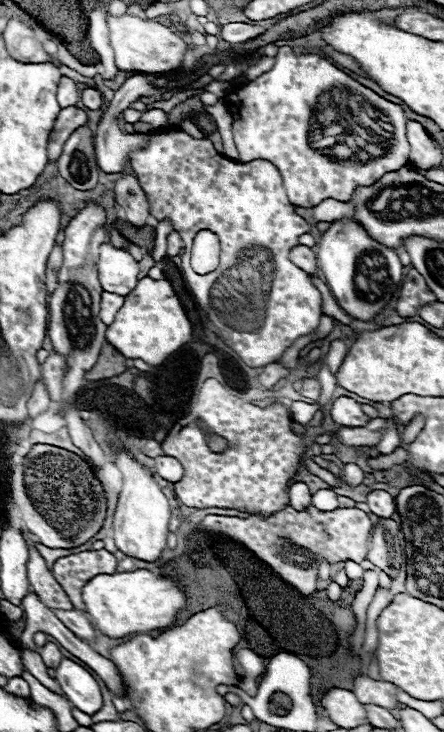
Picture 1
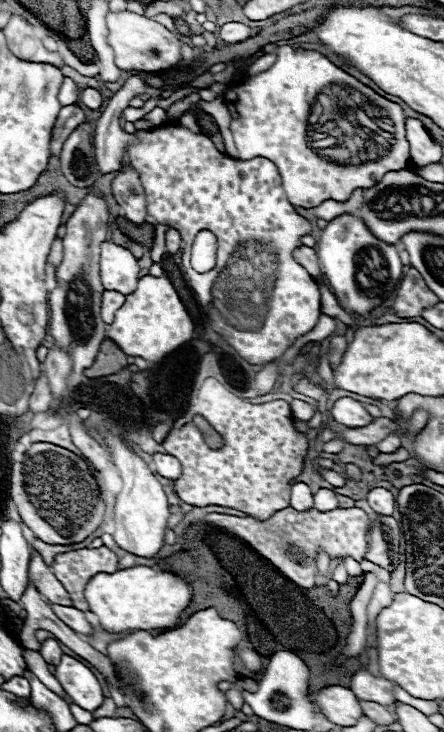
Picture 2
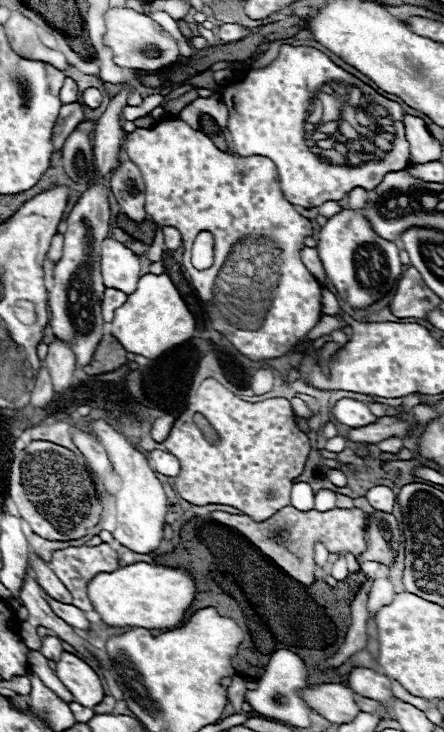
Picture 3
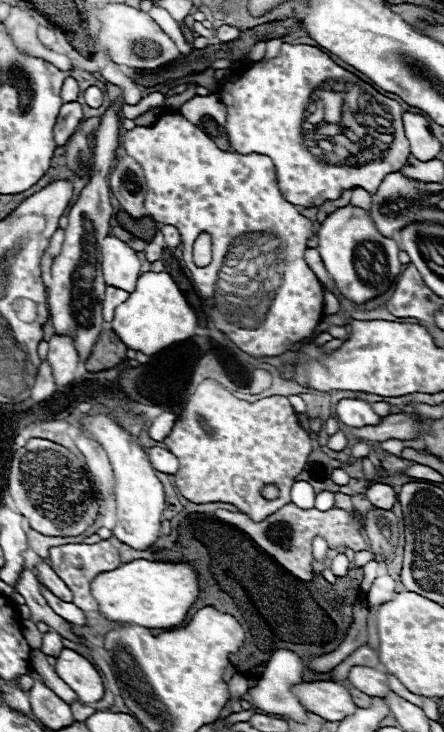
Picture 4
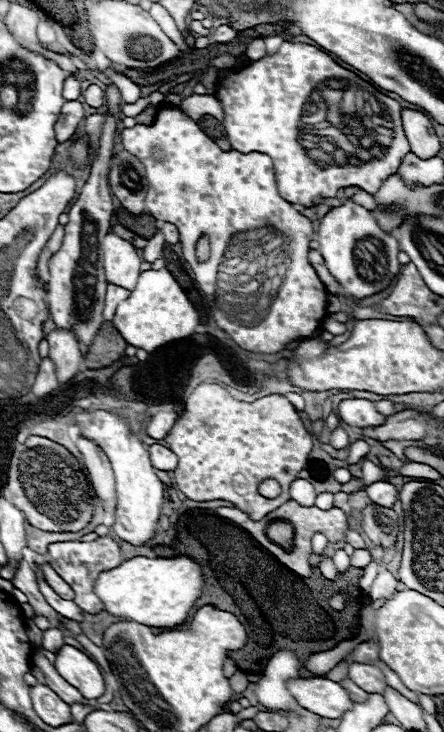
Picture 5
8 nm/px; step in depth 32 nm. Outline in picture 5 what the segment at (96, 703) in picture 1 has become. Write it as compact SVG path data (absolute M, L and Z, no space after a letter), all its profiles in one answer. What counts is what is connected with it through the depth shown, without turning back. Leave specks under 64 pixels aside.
M64 644L56 654L54 666L64 680L82 692L84 698L98 698L104 694L104 676L86 652Z

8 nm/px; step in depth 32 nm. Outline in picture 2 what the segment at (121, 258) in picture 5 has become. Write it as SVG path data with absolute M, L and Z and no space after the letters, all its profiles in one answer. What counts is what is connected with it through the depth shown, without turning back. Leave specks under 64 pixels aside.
M112 240L102 242L100 252L100 278L102 286L106 290L116 290L122 294L134 292L138 284L138 260L132 256L130 250L126 250L120 244L114 244Z

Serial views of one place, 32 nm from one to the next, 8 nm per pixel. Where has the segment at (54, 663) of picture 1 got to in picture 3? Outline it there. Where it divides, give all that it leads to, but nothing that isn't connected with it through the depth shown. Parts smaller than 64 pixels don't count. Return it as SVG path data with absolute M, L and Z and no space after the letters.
M52 634L52 636L44 636L40 652L42 652L46 658L58 662L58 656L62 654L62 640L58 640L58 636L54 636L54 634Z

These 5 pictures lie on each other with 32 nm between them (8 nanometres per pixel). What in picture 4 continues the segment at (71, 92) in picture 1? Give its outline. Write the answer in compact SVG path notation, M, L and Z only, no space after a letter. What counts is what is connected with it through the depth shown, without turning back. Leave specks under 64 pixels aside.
M66 78L64 86L62 86L62 100L64 102L76 102L80 98L80 86L74 78Z

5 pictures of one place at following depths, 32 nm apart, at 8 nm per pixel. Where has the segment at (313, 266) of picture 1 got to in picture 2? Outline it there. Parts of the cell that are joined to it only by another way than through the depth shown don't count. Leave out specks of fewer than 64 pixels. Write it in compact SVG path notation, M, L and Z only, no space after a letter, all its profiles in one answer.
M302 246L294 252L294 258L318 280L322 280L322 270L320 270L320 264L318 264L318 254L314 248L308 248L308 246Z

